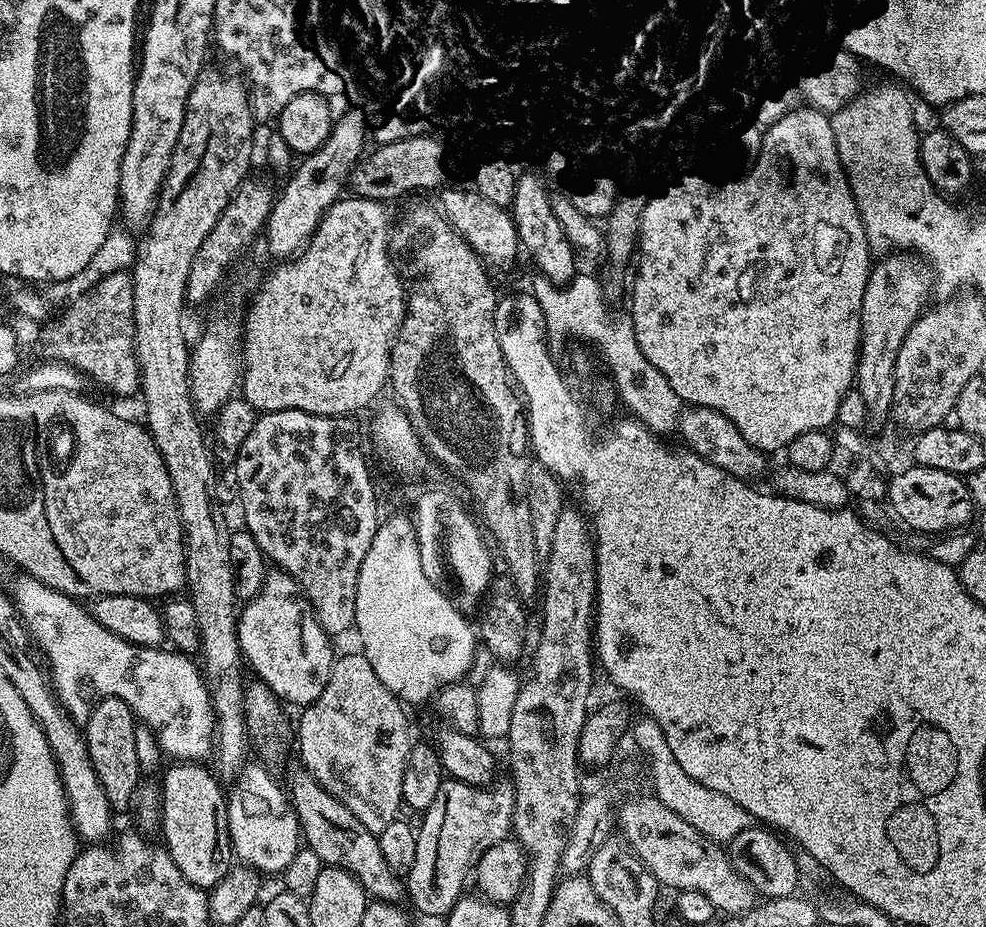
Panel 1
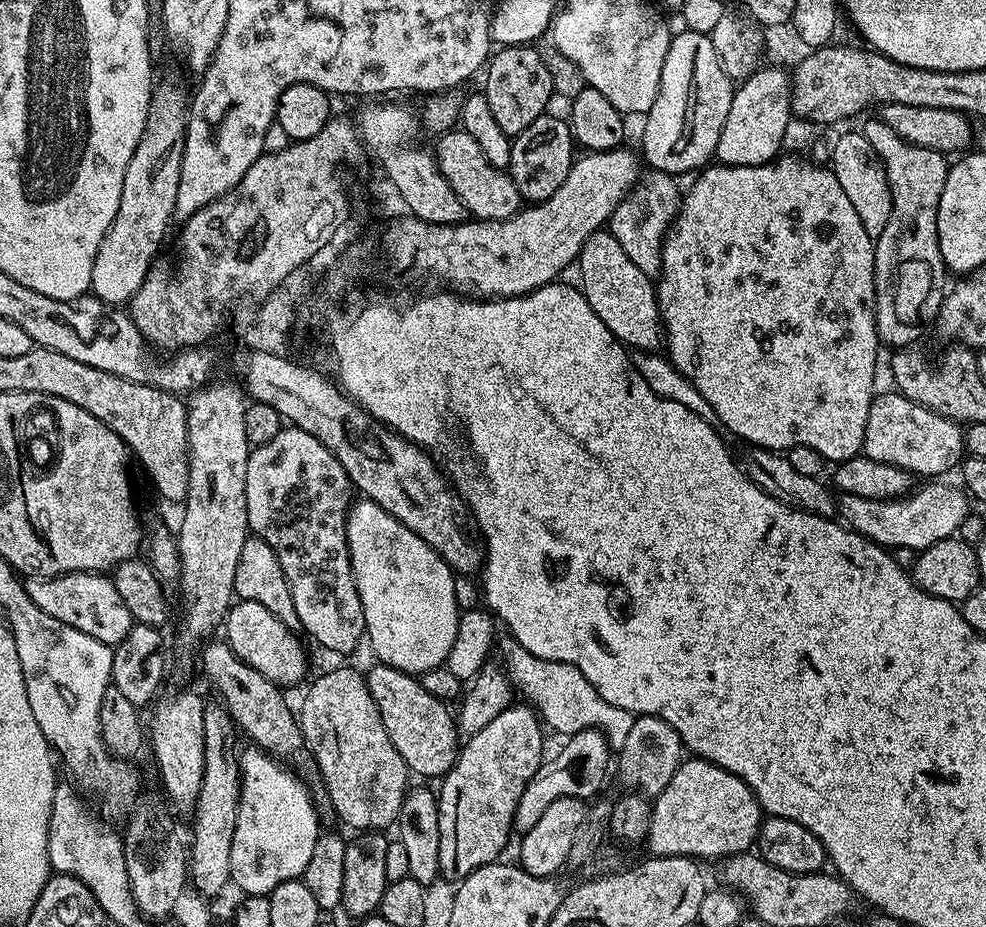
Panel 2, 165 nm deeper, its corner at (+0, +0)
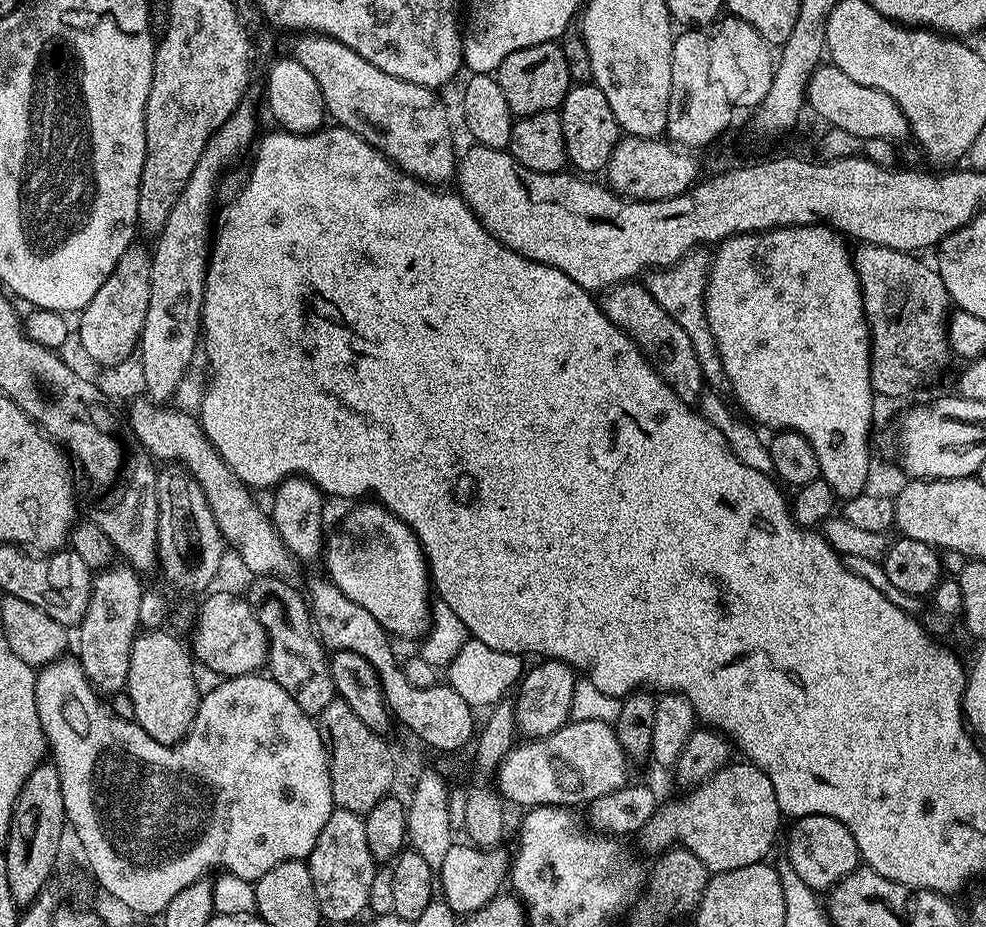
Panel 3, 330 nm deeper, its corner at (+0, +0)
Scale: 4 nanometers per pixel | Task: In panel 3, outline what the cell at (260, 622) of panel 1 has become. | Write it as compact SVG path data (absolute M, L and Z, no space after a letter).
M216 592L213 594L213 596L207 596L208 595L205 595L203 597L205 600L201 602L200 609L198 609L196 612L196 629L194 629L192 632L192 644L190 640L190 651L193 657L195 657L195 659L199 661L201 665L204 663L210 671L217 672L217 677L220 678L227 678L230 676L251 676L253 674L259 673L261 669L265 667L266 661L268 659L268 635L262 626L262 622L258 622L256 611L249 606L247 599L240 598L240 600L236 600L236 596L232 592Z

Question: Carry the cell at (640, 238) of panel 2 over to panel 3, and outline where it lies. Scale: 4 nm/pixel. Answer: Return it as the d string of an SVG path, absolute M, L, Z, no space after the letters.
M696 255L685 256L679 264L673 267L649 271L646 276L646 287L658 302L658 306L662 306L662 310L666 310L666 314L670 314L670 318L674 318L674 322L678 322L682 330L686 330L690 342L694 342L694 354L698 354L698 362L702 366L705 381L713 389L720 390L726 384L724 367L716 349L714 334L710 330L710 322L706 318L704 305L704 291L708 285L706 273L709 271L710 264L707 259L703 260L702 257Z

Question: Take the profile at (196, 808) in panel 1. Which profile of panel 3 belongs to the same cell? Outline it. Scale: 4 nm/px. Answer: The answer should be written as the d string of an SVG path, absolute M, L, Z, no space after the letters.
M168 630L145 631L143 634L137 635L135 642L133 642L126 685L126 691L130 694L130 702L134 702L132 720L142 730L146 730L146 734L150 734L150 738L154 738L154 742L176 744L190 730L202 695L202 688L196 685L195 667L197 668L194 657L186 647L185 641L183 644L178 637L171 636Z

